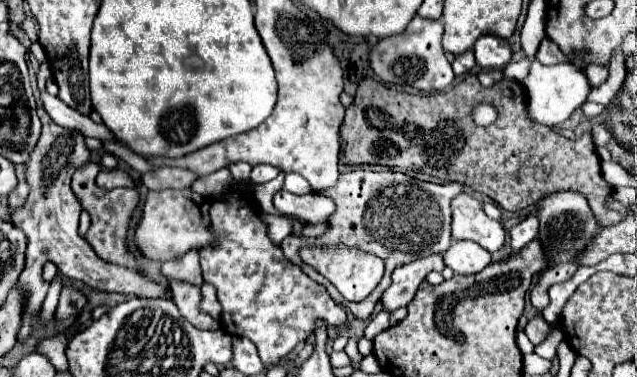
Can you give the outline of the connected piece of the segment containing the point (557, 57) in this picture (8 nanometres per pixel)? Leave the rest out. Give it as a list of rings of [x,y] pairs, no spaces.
[[[549,37],[545,41],[541,41],[539,51],[537,51],[537,61],[541,61],[543,65],[555,65],[555,63],[563,63],[563,61],[577,65],[577,59],[575,61],[565,59],[565,55],[559,51],[559,47]]]

